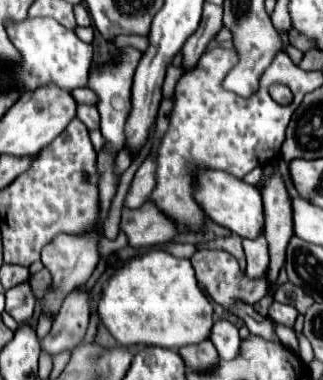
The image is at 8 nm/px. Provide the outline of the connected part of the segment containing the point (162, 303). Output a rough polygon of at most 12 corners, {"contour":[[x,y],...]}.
{"contour":[[151,250],[103,288],[127,348],[209,340],[213,304],[191,260]]}

